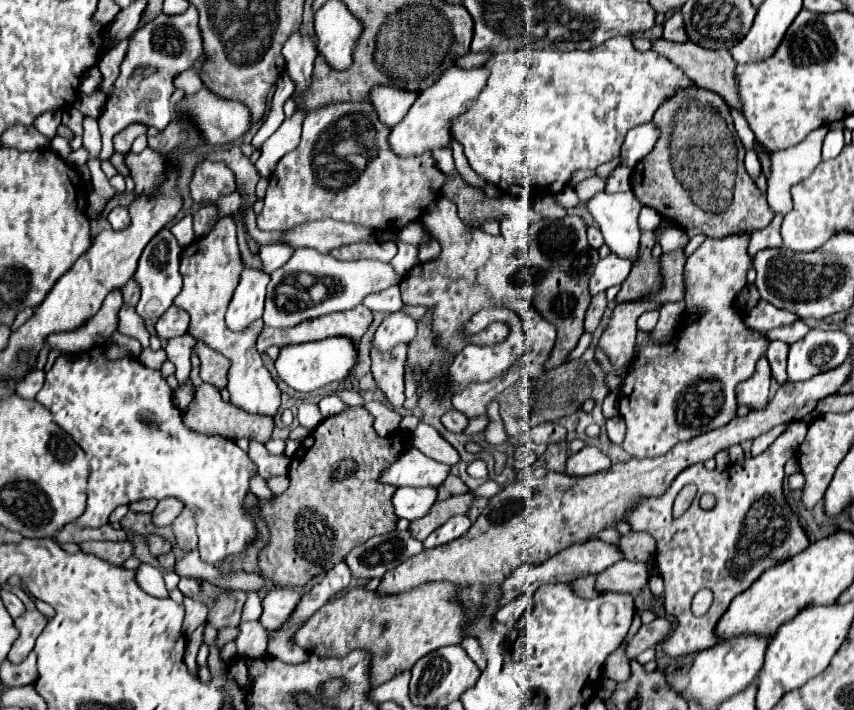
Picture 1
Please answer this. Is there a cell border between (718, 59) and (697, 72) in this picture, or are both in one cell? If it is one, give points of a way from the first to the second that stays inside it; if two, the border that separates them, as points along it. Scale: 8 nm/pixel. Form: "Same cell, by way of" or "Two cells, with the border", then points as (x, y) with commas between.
Same cell, by way of (710, 68)

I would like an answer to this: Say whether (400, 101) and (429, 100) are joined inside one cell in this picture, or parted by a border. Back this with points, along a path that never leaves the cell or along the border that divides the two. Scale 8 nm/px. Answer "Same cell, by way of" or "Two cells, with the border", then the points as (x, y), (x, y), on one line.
Two cells, with the border (391, 129), (393, 129), (393, 126), (396, 126), (407, 115), (407, 112), (409, 112), (410, 107), (414, 104), (414, 99), (416, 99), (418, 93)

